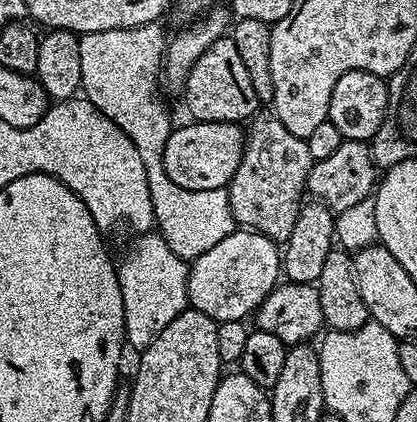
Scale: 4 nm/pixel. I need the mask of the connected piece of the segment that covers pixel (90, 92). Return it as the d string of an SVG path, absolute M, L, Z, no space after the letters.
M160 22L148 23L142 27L127 29L107 29L99 33L87 33L79 38L79 65L81 66L81 91L89 98L93 107L98 107L106 115L112 126L123 129L127 137L135 145L143 165L147 169L147 189L151 189L151 205L153 206L153 222L156 230L171 245L171 253L186 261L199 258L219 241L238 230L239 224L231 213L231 201L226 188L179 189L171 177L163 169L163 149L167 145L169 132L173 130L174 120L169 120L169 111L161 104L161 87L163 88L163 60L167 46L167 34Z

